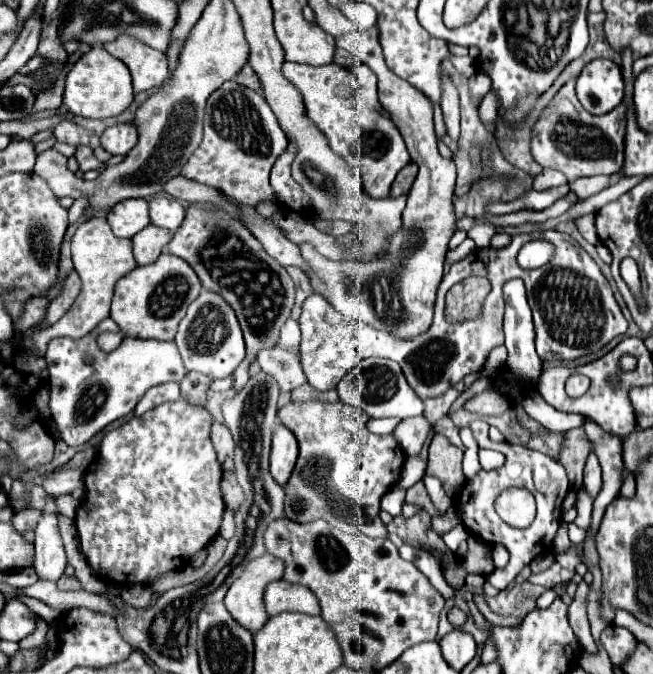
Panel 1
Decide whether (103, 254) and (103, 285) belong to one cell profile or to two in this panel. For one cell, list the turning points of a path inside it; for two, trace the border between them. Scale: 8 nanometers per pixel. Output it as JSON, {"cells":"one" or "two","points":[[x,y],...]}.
{"cells":"one","points":[[109,278]]}

